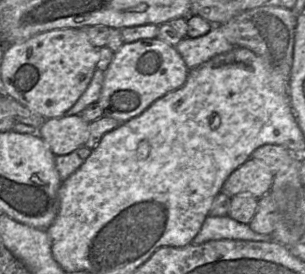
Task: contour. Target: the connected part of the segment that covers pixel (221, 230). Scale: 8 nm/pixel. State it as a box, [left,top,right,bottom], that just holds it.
[191,215,272,245]

